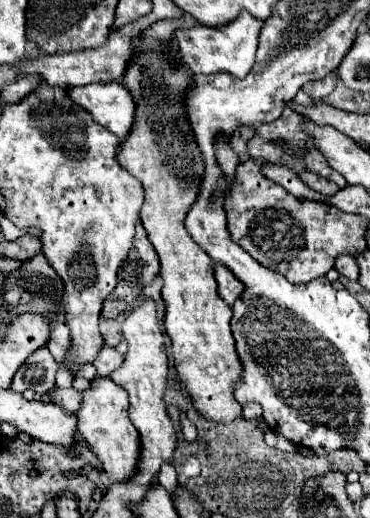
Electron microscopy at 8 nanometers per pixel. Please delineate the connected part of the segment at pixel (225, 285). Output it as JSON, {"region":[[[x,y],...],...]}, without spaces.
{"region":[[[216,265],[216,281],[218,281],[218,293],[228,305],[232,305],[244,291],[242,283],[224,265]]]}

